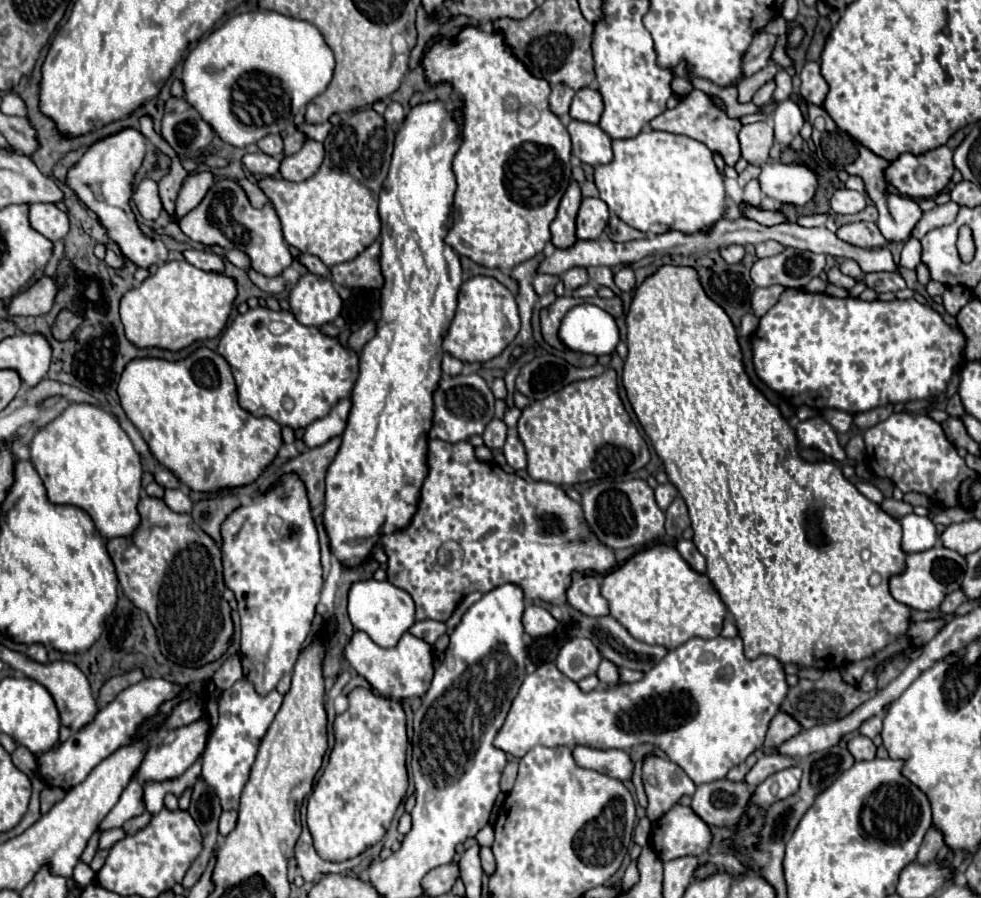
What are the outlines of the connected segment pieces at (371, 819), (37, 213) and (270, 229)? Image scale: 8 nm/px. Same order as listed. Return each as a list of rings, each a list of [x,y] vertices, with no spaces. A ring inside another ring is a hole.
[[[369,688],[349,692],[349,708],[333,722],[335,746],[307,802],[307,826],[323,860],[343,862],[377,844],[407,792],[407,732],[401,704]]]
[[[29,204],[29,224],[49,240],[59,240],[69,232],[69,220],[55,204]]]
[[[229,178],[217,180],[209,188],[203,202],[185,218],[179,220],[179,228],[193,242],[199,242],[205,246],[219,244],[229,250],[239,248],[249,256],[251,266],[263,276],[277,276],[293,262],[289,246],[285,246],[283,234],[281,234],[281,222],[277,218],[273,204],[265,202],[263,208],[255,208],[249,202],[247,192],[241,188],[237,180],[229,180]],[[227,224],[229,224],[229,230],[227,230]]]

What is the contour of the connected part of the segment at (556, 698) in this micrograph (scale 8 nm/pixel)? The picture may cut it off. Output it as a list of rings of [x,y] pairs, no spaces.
[[[717,636],[713,640],[703,640],[703,638],[691,638],[689,642],[685,642],[683,646],[671,650],[655,668],[651,668],[643,680],[639,682],[633,682],[633,684],[621,684],[617,688],[605,688],[601,686],[599,690],[593,690],[593,692],[581,692],[579,686],[565,678],[555,664],[543,664],[539,666],[533,674],[529,674],[521,688],[519,688],[519,694],[515,696],[513,704],[511,704],[511,710],[507,714],[507,720],[503,724],[503,728],[497,732],[493,744],[495,748],[503,750],[505,754],[511,754],[511,756],[517,756],[517,758],[523,758],[533,746],[541,744],[541,746],[573,746],[573,744],[585,744],[585,746],[595,746],[595,748],[621,748],[621,750],[629,750],[631,746],[635,744],[643,744],[643,742],[651,742],[655,746],[659,746],[667,756],[669,760],[673,760],[675,764],[679,764],[687,776],[691,780],[695,780],[695,784],[705,784],[705,782],[713,782],[713,780],[719,780],[719,778],[725,778],[727,772],[733,768],[733,766],[739,766],[749,754],[757,752],[763,748],[763,738],[765,738],[765,732],[767,732],[767,726],[771,722],[771,718],[779,712],[779,704],[783,702],[787,694],[787,682],[785,682],[785,672],[783,672],[783,666],[779,660],[775,660],[773,656],[757,656],[755,660],[747,660],[745,654],[743,654],[743,642],[741,638],[723,638],[723,636]]]

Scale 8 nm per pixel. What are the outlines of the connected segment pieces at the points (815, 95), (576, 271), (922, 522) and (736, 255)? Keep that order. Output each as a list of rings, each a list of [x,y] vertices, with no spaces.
[[[807,62],[801,70],[801,96],[809,102],[809,104],[815,104],[815,106],[821,106],[825,96],[827,96],[827,82],[825,78],[821,76],[821,68],[819,64],[815,62]]]
[[[571,268],[571,270],[567,270],[567,272],[561,276],[561,280],[565,282],[565,292],[567,292],[567,294],[571,294],[573,290],[577,290],[579,286],[589,284],[587,270],[585,270],[585,268]]]
[[[911,512],[901,518],[901,526],[903,526],[903,550],[907,554],[923,552],[937,544],[937,530],[929,518]]]
[[[739,244],[723,246],[723,248],[719,248],[719,252],[721,252],[721,256],[723,256],[723,258],[725,258],[729,264],[735,264],[735,262],[739,262],[739,260],[743,258],[743,254],[745,254],[743,246],[739,246]]]

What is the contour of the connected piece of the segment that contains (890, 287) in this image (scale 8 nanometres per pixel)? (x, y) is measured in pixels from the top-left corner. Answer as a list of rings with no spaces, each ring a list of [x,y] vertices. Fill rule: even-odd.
[[[869,272],[869,274],[865,274],[865,284],[867,284],[867,288],[875,290],[877,294],[897,292],[897,290],[905,288],[905,280],[897,272]]]

